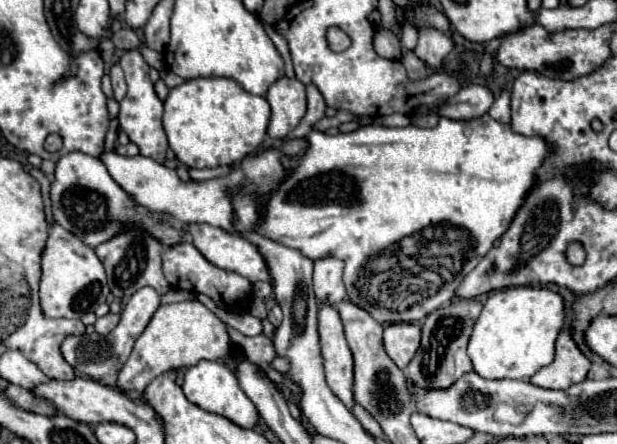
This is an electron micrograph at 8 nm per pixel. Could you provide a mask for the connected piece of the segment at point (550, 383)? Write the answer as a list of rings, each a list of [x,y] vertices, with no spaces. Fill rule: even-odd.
[[[562,331],[556,339],[556,357],[554,361],[534,373],[530,381],[544,389],[568,389],[574,383],[586,379],[590,369],[590,361],[578,351],[568,331]]]

